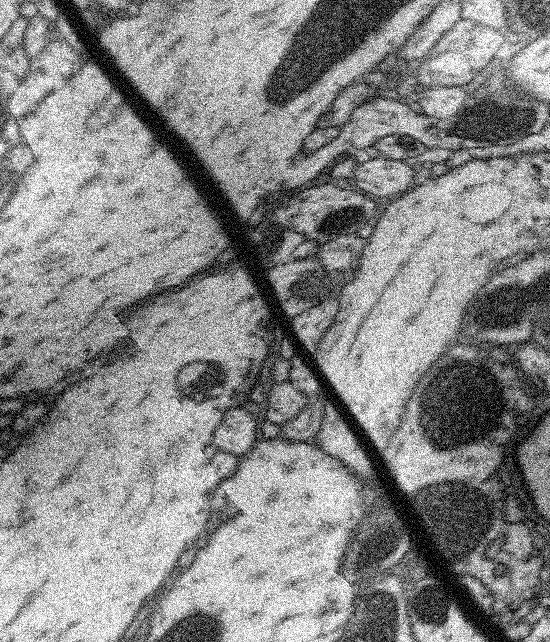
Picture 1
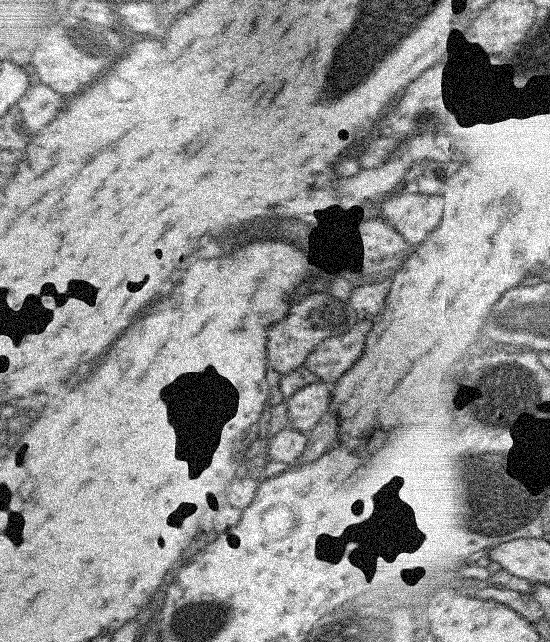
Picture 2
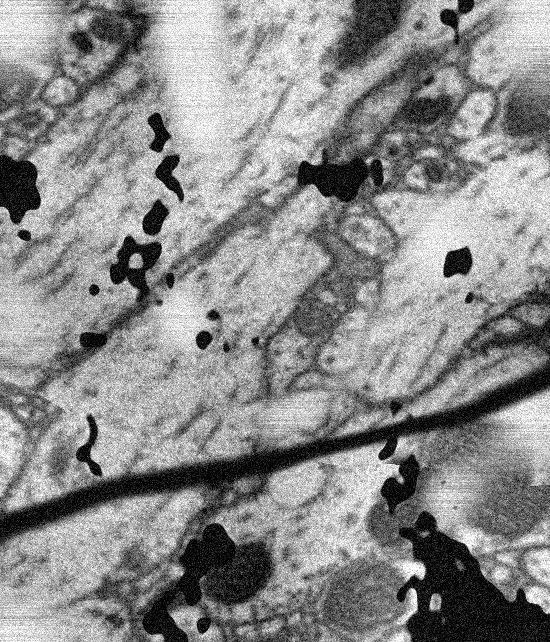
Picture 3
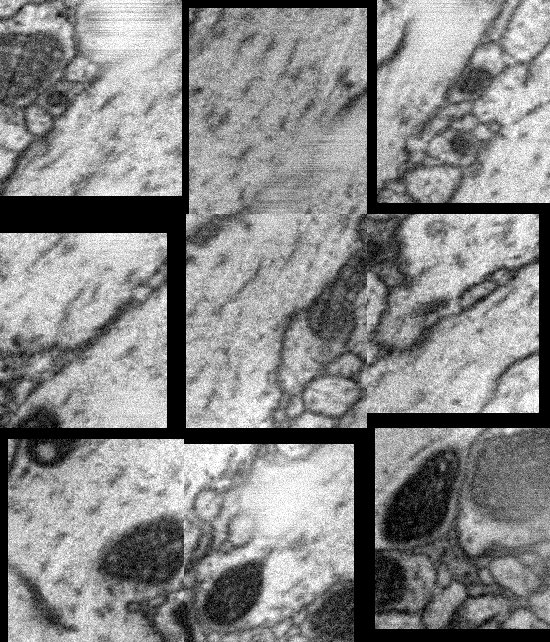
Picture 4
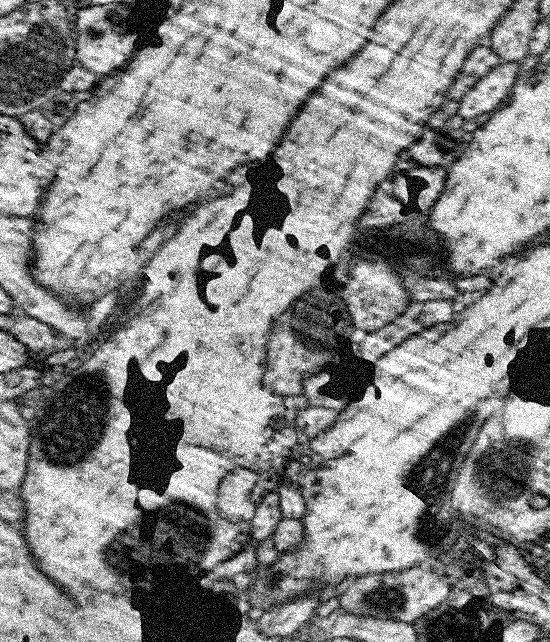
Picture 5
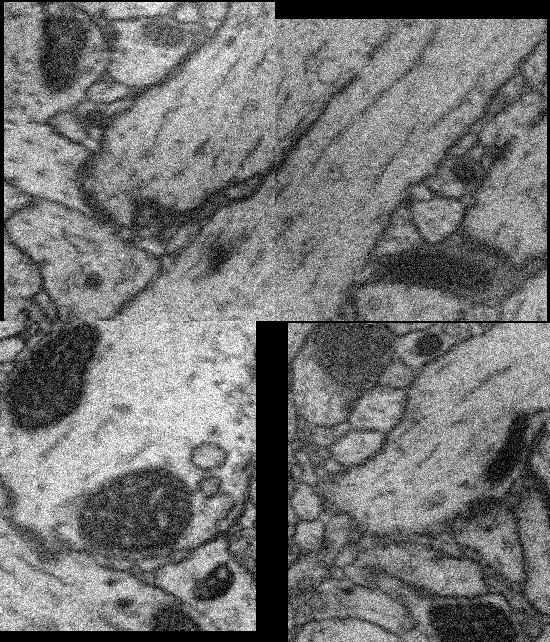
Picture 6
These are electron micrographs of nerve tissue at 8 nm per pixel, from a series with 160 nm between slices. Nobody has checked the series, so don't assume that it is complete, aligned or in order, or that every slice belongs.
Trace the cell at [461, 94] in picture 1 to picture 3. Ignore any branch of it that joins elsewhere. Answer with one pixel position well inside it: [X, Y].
[479, 109]

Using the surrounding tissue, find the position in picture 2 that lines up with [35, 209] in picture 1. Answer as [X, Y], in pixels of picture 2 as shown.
[14, 219]

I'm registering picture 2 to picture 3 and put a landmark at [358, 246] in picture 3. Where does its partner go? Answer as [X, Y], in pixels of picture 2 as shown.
[379, 258]

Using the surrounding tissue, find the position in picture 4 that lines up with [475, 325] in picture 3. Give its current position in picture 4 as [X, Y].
[472, 289]

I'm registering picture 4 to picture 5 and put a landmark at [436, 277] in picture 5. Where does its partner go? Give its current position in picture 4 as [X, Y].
[437, 272]

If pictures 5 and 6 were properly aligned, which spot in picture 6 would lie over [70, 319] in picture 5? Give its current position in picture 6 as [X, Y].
[74, 298]

